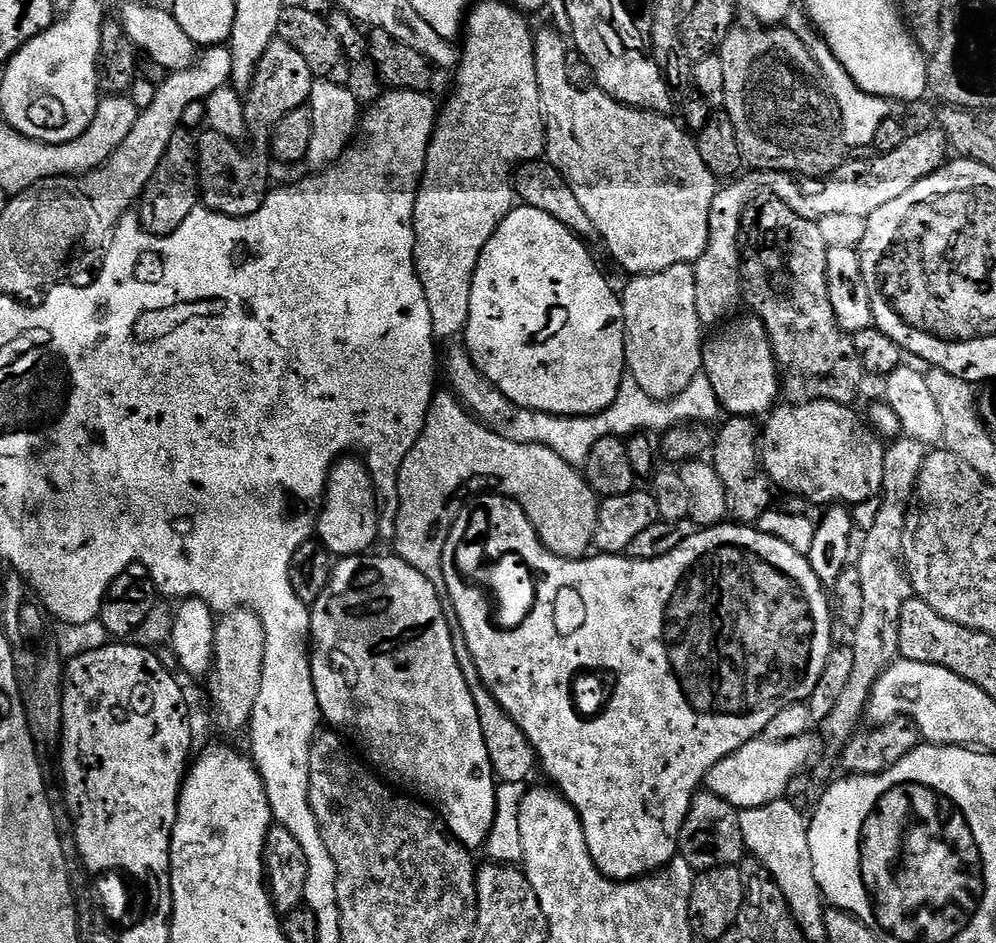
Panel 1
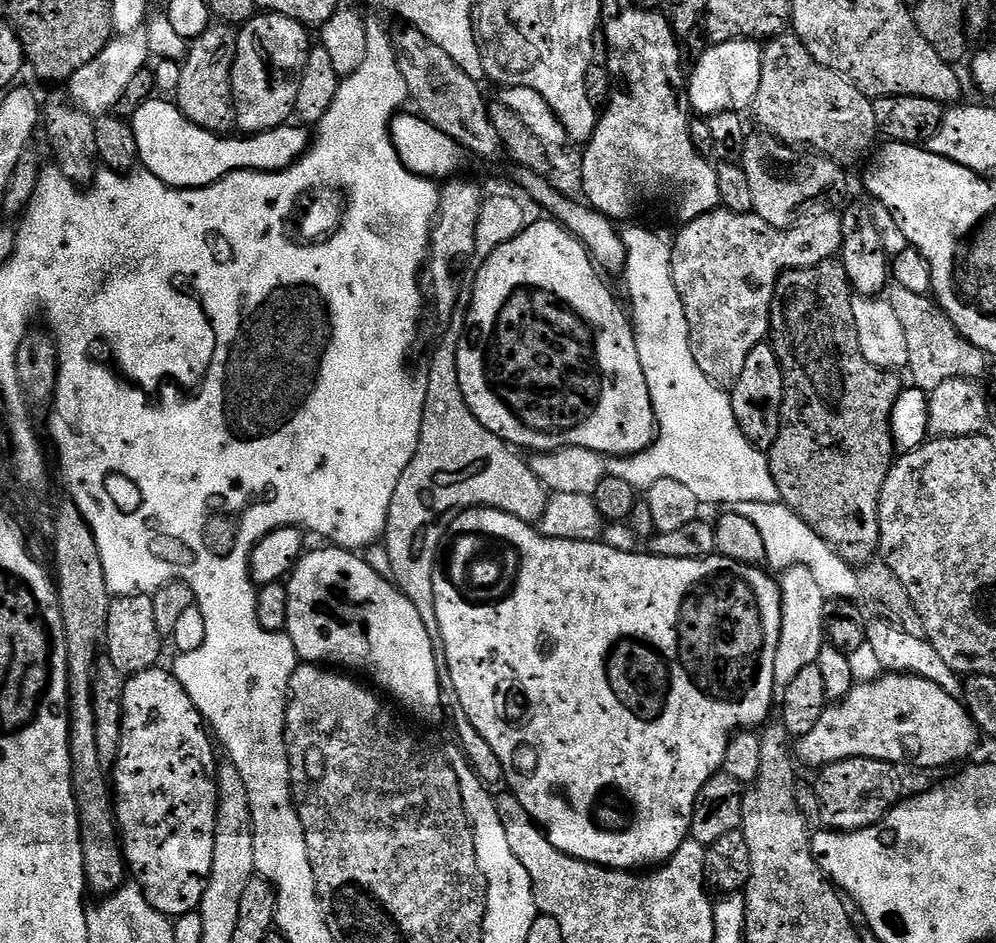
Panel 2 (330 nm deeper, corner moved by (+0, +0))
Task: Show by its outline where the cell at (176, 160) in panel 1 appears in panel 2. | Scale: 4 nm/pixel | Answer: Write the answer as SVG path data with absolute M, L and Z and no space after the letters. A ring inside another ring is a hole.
M213 23L200 37L188 45L188 54L182 61L182 82L178 82L174 103L181 114L198 126L217 134L228 134L236 123L232 101L232 67L236 61L235 27Z

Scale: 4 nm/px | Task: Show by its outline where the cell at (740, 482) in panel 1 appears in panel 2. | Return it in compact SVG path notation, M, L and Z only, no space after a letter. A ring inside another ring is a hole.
M765 342L754 346L750 354L746 354L746 367L738 382L730 389L734 418L746 434L746 438L758 449L767 450L778 438L780 429L780 411L784 401L784 375L778 362L778 354L774 354L771 343Z

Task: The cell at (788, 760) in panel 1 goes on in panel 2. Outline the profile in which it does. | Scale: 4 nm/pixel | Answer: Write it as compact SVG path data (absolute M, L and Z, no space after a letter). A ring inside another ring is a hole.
M884 674L879 680L857 683L852 693L829 706L818 721L818 726L814 726L810 734L795 741L794 752L801 765L809 764L813 770L855 756L885 760L893 766L900 766L903 760L912 759L916 760L920 768L944 768L947 764L956 764L959 760L966 759L976 748L976 736L978 737L978 729L972 721L972 715L957 697L920 676Z

